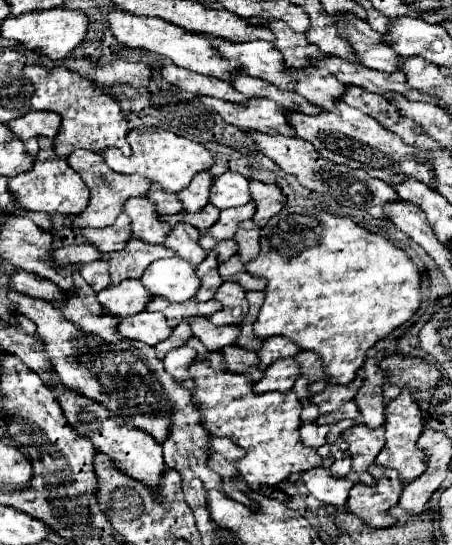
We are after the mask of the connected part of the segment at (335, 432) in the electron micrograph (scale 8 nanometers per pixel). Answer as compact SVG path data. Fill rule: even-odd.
M361 416L359 419L356 420L340 420L336 424L332 425L329 434L327 435L327 443L330 445L337 445L340 448L342 442L345 441L342 439L342 433L349 429L350 427L354 426L356 423L362 423ZM360 419L360 420L359 420Z

